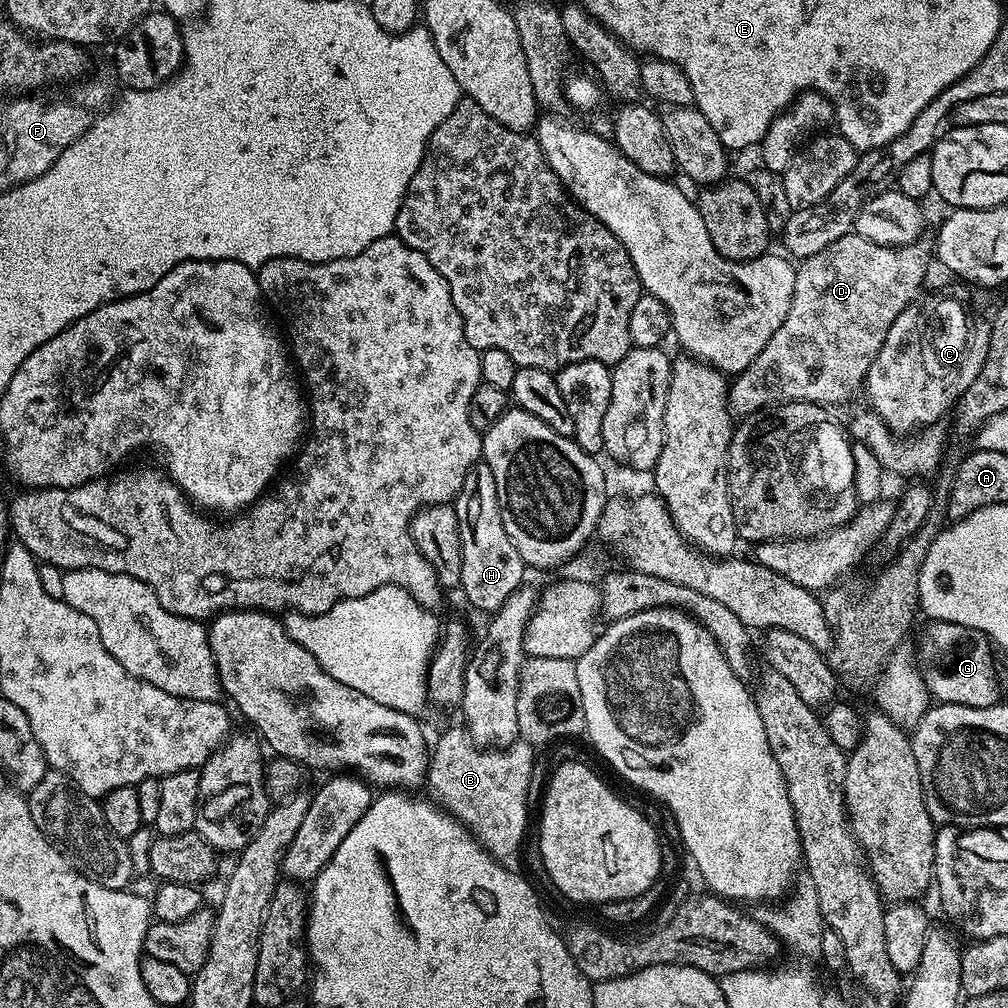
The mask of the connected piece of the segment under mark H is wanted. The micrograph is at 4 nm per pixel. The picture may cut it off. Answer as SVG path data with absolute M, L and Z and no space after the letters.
M483 462L476 464L466 474L454 507L460 523L462 542L462 578L459 591L480 612L495 614L500 607L525 583L526 565L518 554L506 526L502 526L502 514L498 502L498 486L494 482L494 470Z

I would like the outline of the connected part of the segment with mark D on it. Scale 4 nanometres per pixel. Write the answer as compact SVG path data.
M849 234L838 238L838 242L830 242L826 250L803 257L794 278L790 310L786 318L782 318L782 326L774 330L770 342L762 346L758 358L754 358L754 362L750 362L750 366L746 366L746 370L739 372L731 381L727 395L728 408L736 416L744 416L740 418L748 418L767 409L768 400L772 400L773 405L797 400L833 406L846 403L859 388L861 391L874 358L878 358L878 350L882 350L882 342L886 342L890 326L894 326L894 318L898 318L898 314L902 314L902 310L906 310L906 306L921 295L920 287L928 272L928 259L931 261L934 256L933 245L926 241L921 238L914 244L892 248L889 244L875 244L861 236Z

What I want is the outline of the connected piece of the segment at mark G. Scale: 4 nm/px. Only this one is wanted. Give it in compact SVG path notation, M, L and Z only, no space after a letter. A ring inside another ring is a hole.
M933 620L925 625L924 633L920 636L918 663L924 674L924 685L928 688L929 697L941 704L961 704L975 708L1001 703L1000 676L996 673L997 653L991 639L978 630L954 622Z

